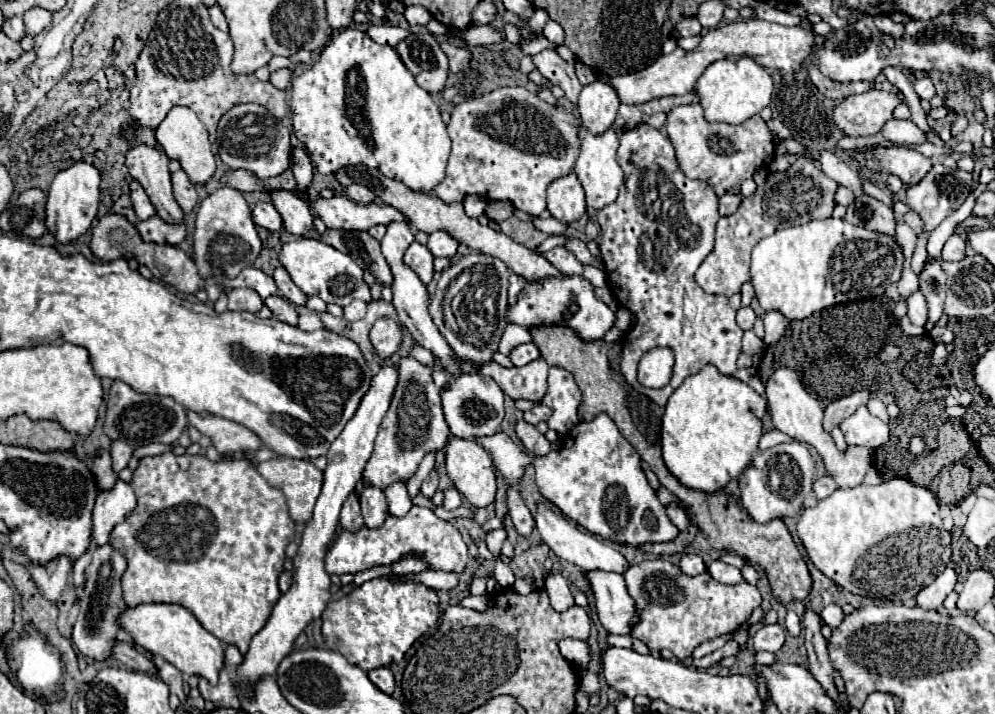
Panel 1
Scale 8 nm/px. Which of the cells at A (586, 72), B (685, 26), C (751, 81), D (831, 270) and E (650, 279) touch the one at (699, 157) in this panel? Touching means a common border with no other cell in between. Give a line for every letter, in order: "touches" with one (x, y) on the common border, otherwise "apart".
A: apart
B: apart
C: touches (724, 121)
D: apart
E: touches (682, 169)

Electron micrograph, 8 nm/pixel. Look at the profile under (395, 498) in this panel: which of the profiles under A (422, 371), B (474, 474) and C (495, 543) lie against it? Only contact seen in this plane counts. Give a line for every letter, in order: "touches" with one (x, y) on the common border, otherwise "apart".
A: touches (395, 481)
B: apart
C: apart

